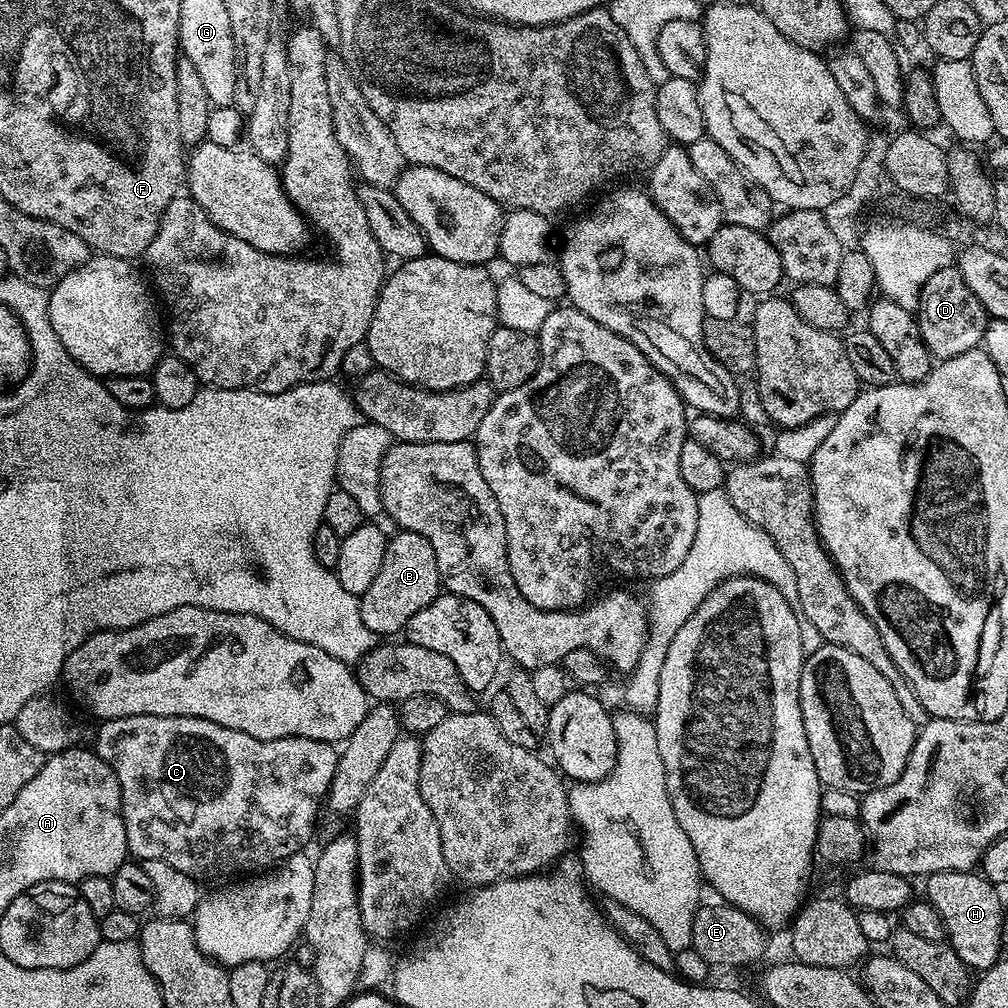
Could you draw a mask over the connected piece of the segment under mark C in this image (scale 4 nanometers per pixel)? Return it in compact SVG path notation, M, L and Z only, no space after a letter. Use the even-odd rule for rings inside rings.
M127 716L117 720L105 720L99 726L101 728L96 732L94 751L112 767L118 778L120 813L124 815L129 853L140 862L146 860L170 862L170 866L174 866L174 870L182 870L182 874L190 874L198 882L216 880L219 876L236 878L241 874L256 874L301 851L305 847L303 844L311 838L312 831L316 828L316 815L319 814L320 808L322 812L322 801L327 797L328 788L332 785L336 769L337 749L326 740L302 738L301 736L259 740L250 738L250 734L242 734L238 730L218 726L218 722L210 722L193 716Z

